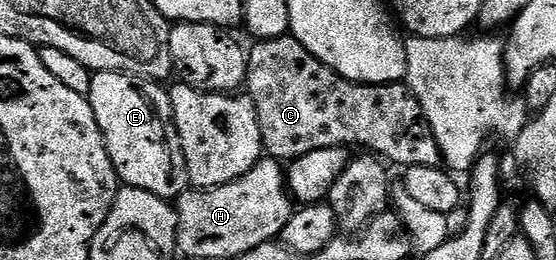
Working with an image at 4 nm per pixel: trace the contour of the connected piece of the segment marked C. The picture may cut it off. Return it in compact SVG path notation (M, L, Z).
M293 35L260 41L251 46L246 59L244 89L256 107L262 148L271 158L289 163L308 155L308 151L320 151L324 147L340 149L363 145L366 148L363 150L385 159L391 166L439 167L443 164L436 135L426 122L422 104L414 98L409 85L365 85L359 81L344 79L336 71L322 65L320 59L313 57Z

